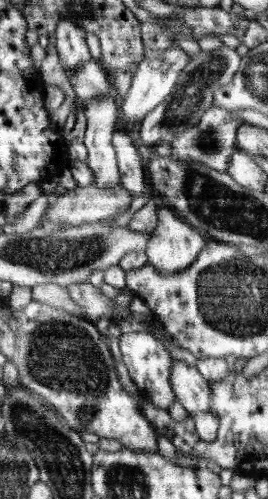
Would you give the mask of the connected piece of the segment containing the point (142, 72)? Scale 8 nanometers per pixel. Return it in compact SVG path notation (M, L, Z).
M176 44L168 50L145 49L145 57L131 78L131 86L123 99L123 103L120 103L122 129L130 132L134 123L144 121L148 113L166 100L166 97L172 92L180 72L192 58Z

